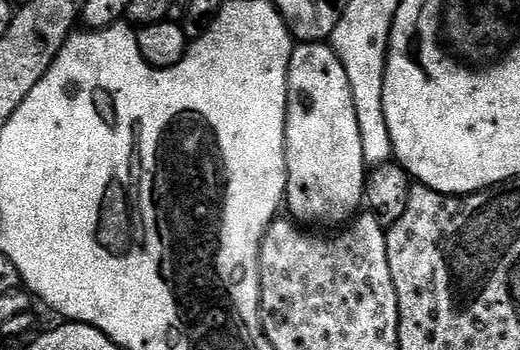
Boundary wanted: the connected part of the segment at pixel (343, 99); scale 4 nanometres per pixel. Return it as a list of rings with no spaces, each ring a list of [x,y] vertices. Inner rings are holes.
[[[318,41],[309,45],[297,44],[290,55],[288,68],[288,114],[284,136],[288,172],[286,209],[304,227],[343,226],[351,222],[365,204],[366,166],[362,155],[362,135],[358,135],[358,115],[354,115],[354,95],[350,95],[348,66],[342,60],[341,54],[339,57],[330,46],[331,44]]]

